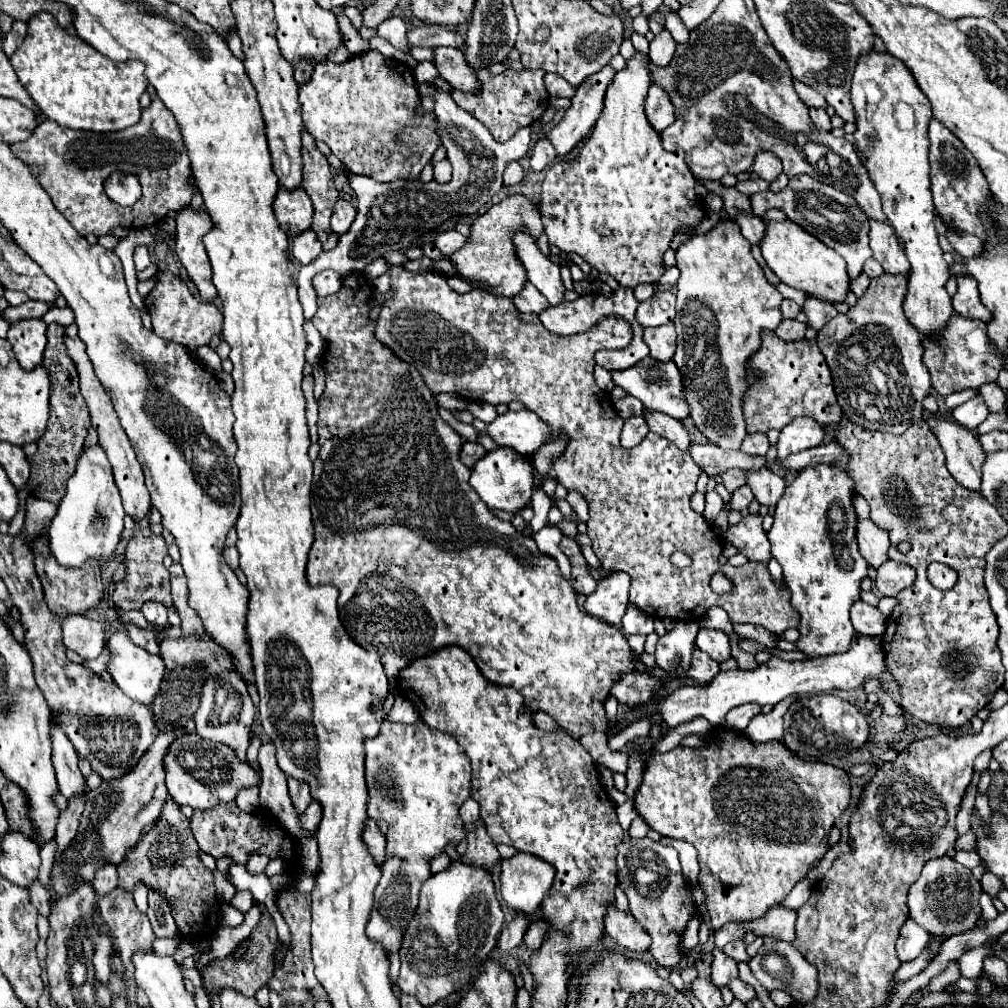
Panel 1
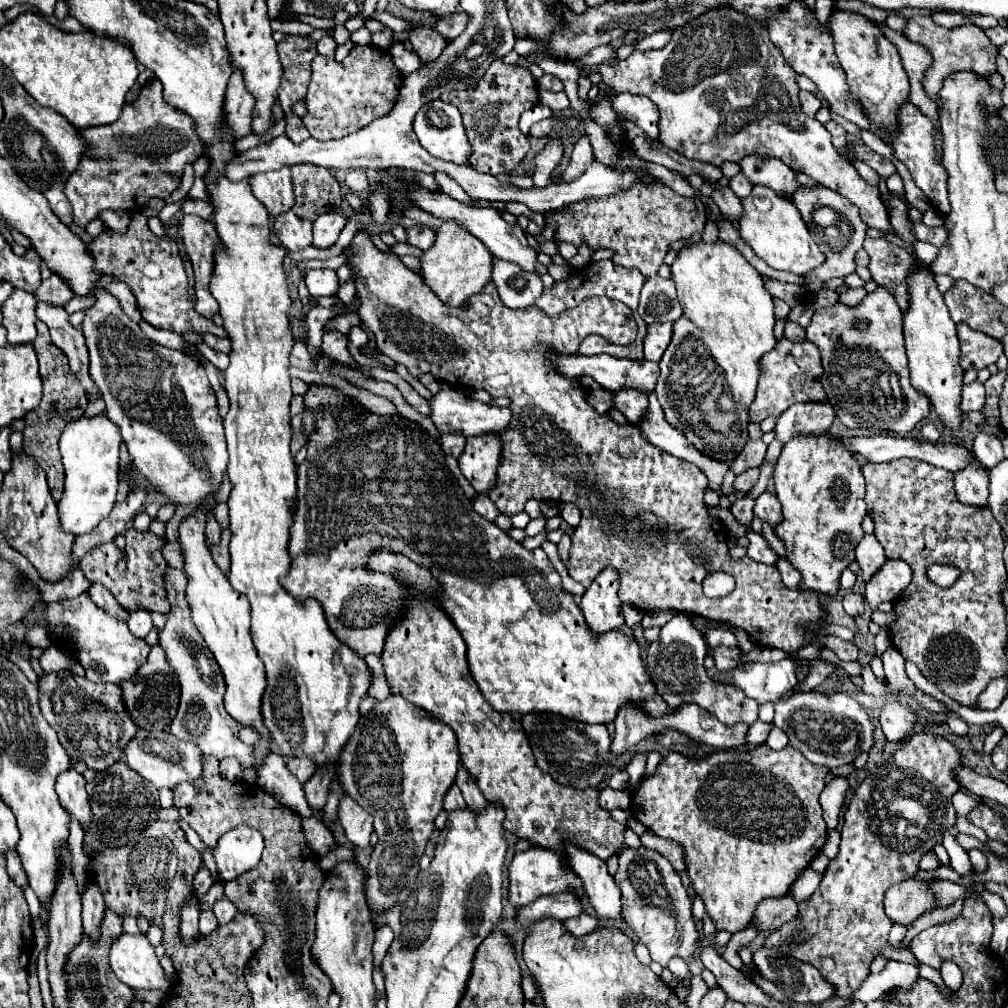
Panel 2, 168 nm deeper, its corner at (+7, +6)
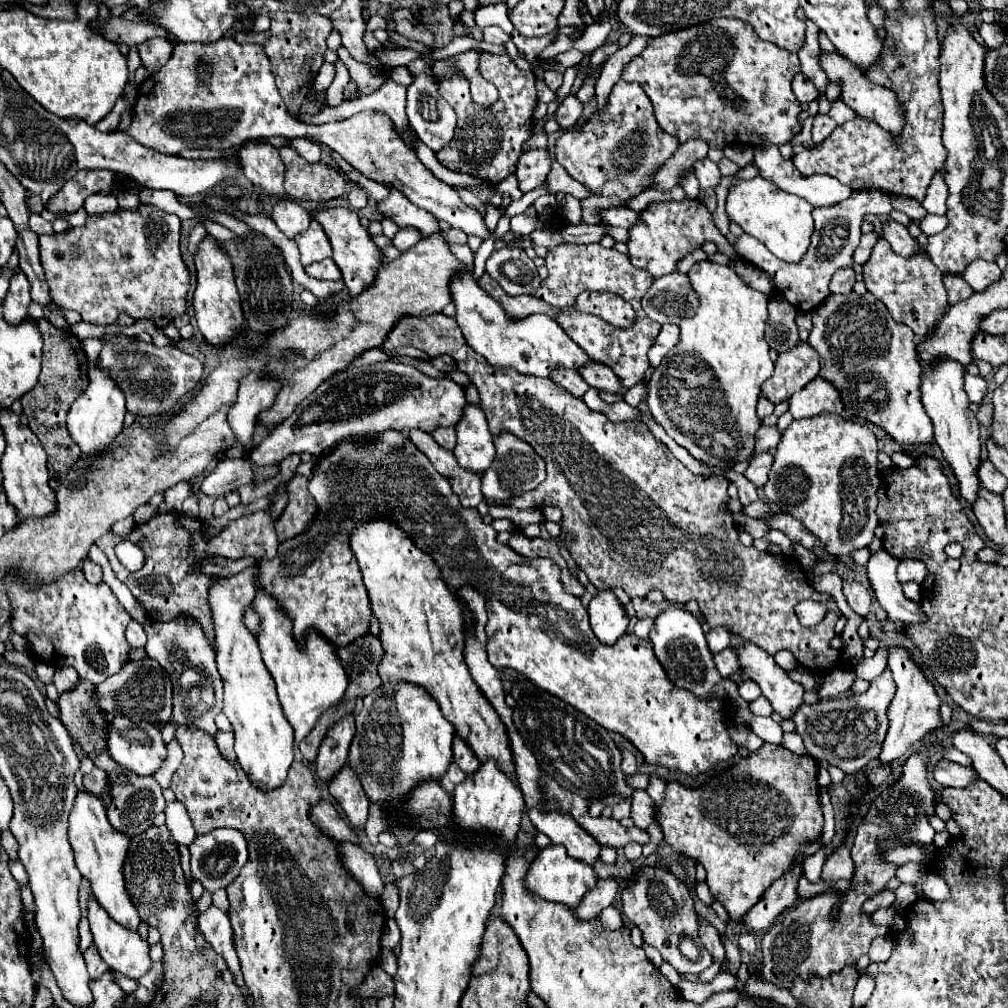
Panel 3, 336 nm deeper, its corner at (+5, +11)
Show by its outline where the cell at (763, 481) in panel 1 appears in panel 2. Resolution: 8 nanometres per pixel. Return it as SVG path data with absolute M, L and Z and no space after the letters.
M765 491L763 495L759 495L755 499L755 509L753 511L761 521L769 521L771 525L777 525L781 521L781 503L769 491Z

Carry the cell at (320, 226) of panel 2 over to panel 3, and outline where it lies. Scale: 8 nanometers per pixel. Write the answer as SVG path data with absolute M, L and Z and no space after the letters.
M315 220L311 222L311 226L303 234L297 234L297 238L293 238L293 240L299 248L303 266L331 258L331 244L329 244L325 232L321 230L321 226Z

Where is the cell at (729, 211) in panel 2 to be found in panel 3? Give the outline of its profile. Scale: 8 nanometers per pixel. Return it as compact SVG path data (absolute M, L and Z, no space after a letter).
M701 158L693 164L695 168L695 176L701 184L701 188L715 188L721 180L721 174L719 174L719 168L715 162L711 162L709 158Z

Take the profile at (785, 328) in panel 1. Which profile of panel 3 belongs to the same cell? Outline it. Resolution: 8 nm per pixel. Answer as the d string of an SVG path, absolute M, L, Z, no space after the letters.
M799 312L797 316L797 326L799 326L799 338L807 342L809 332L811 332L811 314L809 312Z

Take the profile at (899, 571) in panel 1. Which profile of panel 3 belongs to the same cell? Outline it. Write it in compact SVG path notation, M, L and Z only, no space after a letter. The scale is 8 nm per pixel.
M901 560L899 568L897 568L897 578L899 582L917 582L921 584L927 576L925 564L917 562L917 560Z

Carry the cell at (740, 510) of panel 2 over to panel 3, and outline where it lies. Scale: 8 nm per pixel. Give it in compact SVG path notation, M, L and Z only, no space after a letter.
M727 470L725 474L723 474L729 482L733 482L735 486L737 486L737 490L739 490L739 498L741 498L741 502L743 502L743 506L747 506L747 504L751 504L751 502L755 502L759 496L757 496L757 488L743 476L743 474L737 474L735 470Z

